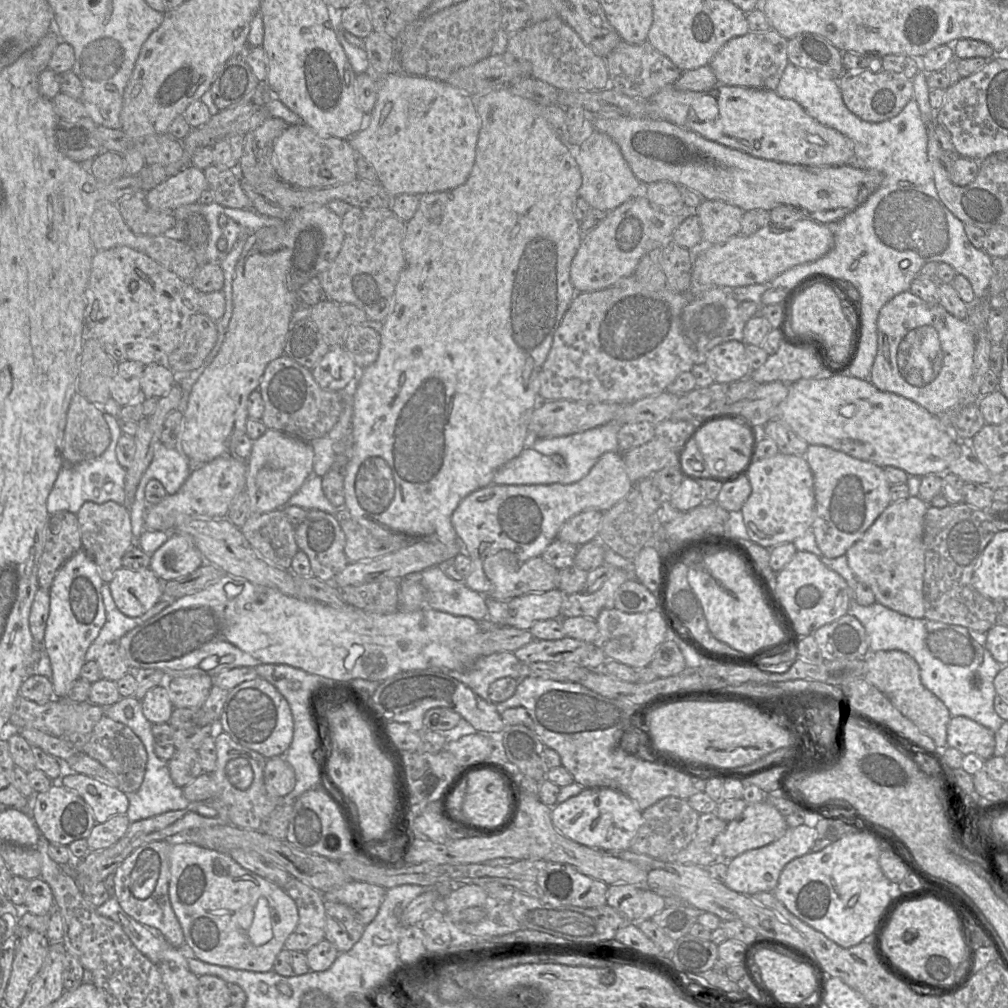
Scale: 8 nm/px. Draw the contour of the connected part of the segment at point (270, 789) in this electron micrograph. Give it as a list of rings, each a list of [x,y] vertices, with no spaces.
[[[284,756],[267,759],[263,778],[267,793],[275,798],[283,798],[296,784],[295,772]]]

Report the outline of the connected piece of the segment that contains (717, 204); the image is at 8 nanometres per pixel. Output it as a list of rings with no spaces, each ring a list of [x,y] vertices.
[[[702,200],[694,210],[699,217],[705,245],[719,244],[738,235],[744,211],[738,206],[716,200]]]

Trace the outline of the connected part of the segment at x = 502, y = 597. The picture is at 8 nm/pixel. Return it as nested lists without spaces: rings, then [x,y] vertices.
[[[501,550],[485,558],[483,570],[492,583],[490,594],[484,596],[490,596],[498,601],[509,601],[528,593],[548,592],[558,587],[559,570],[548,564],[541,556],[520,562],[513,552]]]

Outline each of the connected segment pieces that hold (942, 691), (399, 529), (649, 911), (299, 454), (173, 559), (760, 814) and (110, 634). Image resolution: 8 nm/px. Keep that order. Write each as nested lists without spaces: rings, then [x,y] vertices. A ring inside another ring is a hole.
[[[811,529],[796,538],[793,544],[797,551],[807,551],[815,554],[824,565],[838,573],[847,582],[850,597],[848,613],[854,615],[864,626],[868,637],[870,652],[898,650],[907,653],[919,666],[920,679],[923,686],[944,703],[951,717],[967,717],[993,732],[999,730],[1004,721],[994,709],[994,698],[996,696],[994,678],[1002,669],[1002,665],[995,661],[986,648],[986,633],[977,632],[960,625],[932,621],[927,618],[911,618],[887,608],[878,602],[870,606],[862,606],[857,603],[855,598],[855,589],[859,581],[850,569],[846,555],[834,559],[824,556],[817,546],[815,535]]]
[[[502,87],[493,91],[488,91],[476,97],[476,110],[480,119],[480,132],[476,145],[476,157],[471,173],[466,182],[451,190],[434,193],[425,193],[420,196],[418,208],[414,216],[406,222],[405,236],[402,242],[405,267],[402,270],[396,285],[393,304],[386,319],[379,325],[380,350],[377,360],[369,367],[359,370],[360,379],[352,397],[353,413],[351,424],[351,456],[344,466],[344,507],[354,519],[373,536],[377,538],[388,537],[389,535],[402,535],[408,540],[417,542],[440,542],[449,544],[459,541],[457,534],[451,523],[451,517],[459,503],[471,493],[493,484],[496,472],[507,462],[517,457],[529,444],[529,423],[531,414],[540,403],[538,396],[538,374],[550,352],[554,334],[561,324],[561,321],[568,310],[572,300],[577,294],[572,285],[570,277],[571,263],[576,255],[582,241],[583,233],[580,230],[580,222],[574,215],[574,204],[579,197],[578,191],[582,184],[582,176],[575,159],[575,149],[564,143],[540,115],[539,105],[529,99],[523,98],[511,92],[508,87]]]
[[[626,883],[608,887],[606,904],[632,923],[651,919],[665,908],[663,896]]]
[[[267,429],[264,435],[252,443],[246,460],[247,480],[245,491],[250,500],[250,515],[263,514],[285,507],[289,499],[314,474],[314,450],[310,442]]]
[[[169,532],[169,538],[153,554],[149,568],[164,583],[191,574],[205,562],[193,540],[181,533]]]
[[[765,800],[747,804],[742,814],[719,835],[720,859],[732,858],[780,838],[788,826],[785,817]]]
[[[103,583],[101,592],[105,606],[106,621],[101,628],[99,635],[92,642],[86,652],[86,662],[95,660],[105,644],[118,642],[132,629],[160,613],[163,609],[169,606],[173,600],[175,600],[162,598],[142,616],[128,617],[117,608],[110,591],[109,583]]]

